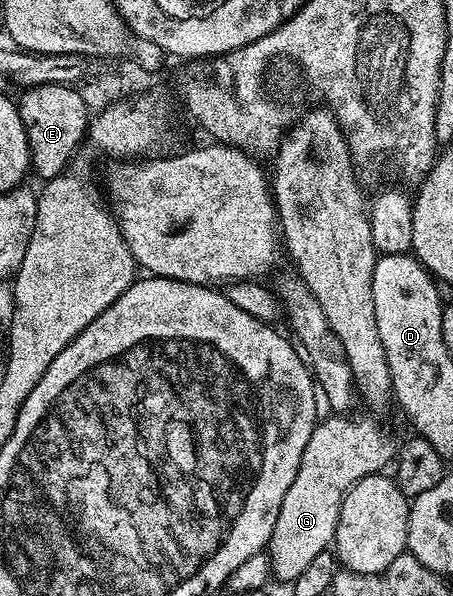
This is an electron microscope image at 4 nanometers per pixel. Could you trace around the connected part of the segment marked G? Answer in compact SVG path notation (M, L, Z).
M332 413L316 422L313 437L305 445L297 477L293 477L293 485L289 485L285 501L281 501L281 513L271 534L269 554L276 580L301 577L309 561L334 544L344 494L365 476L380 474L383 466L396 458L397 443L391 440L390 433L383 431L377 420L355 414Z

